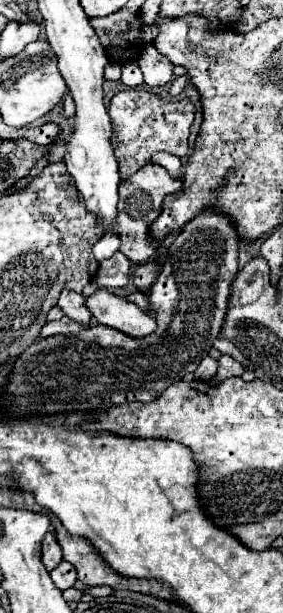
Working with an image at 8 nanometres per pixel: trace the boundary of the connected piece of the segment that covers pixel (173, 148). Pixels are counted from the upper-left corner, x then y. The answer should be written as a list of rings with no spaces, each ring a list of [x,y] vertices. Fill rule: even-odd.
[[[121,91],[109,103],[109,117],[113,125],[113,153],[119,163],[121,179],[127,179],[137,169],[151,161],[151,155],[165,151],[177,157],[185,157],[189,127],[193,123],[193,105],[189,99],[163,99],[145,91]]]

